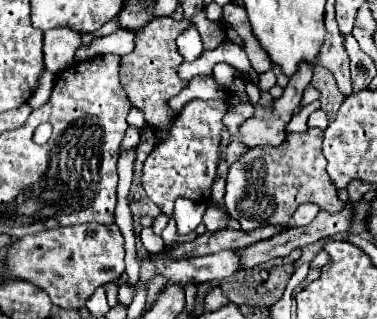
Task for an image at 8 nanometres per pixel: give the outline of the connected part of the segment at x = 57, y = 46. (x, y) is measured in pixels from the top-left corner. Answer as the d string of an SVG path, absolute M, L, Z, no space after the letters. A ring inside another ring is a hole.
M53 28L43 36L45 68L53 74L67 70L75 60L75 50L81 46L81 32L71 32L71 28Z

